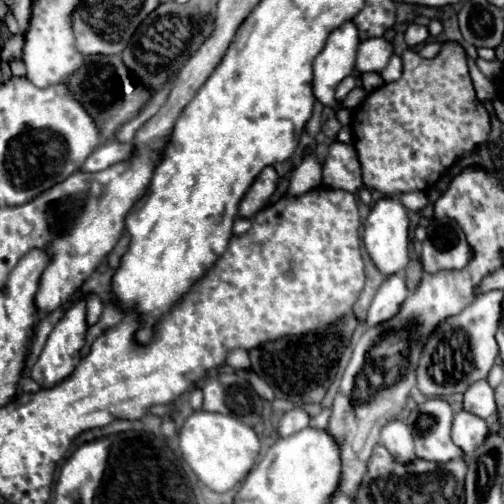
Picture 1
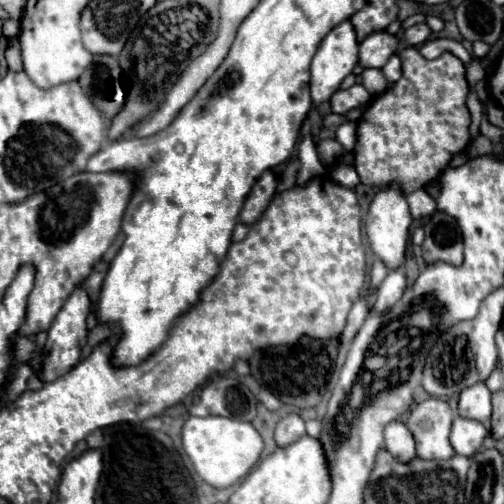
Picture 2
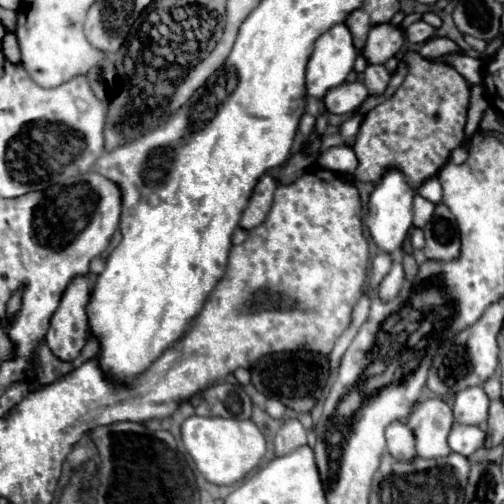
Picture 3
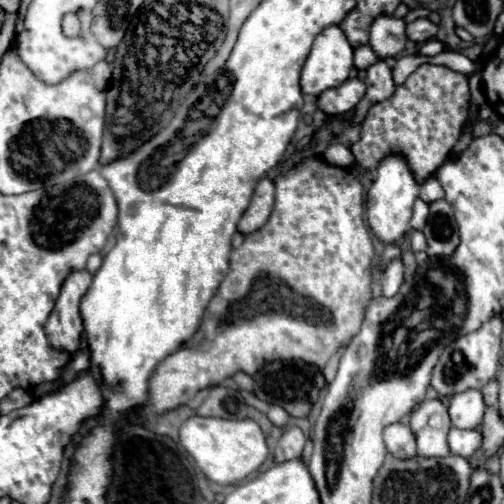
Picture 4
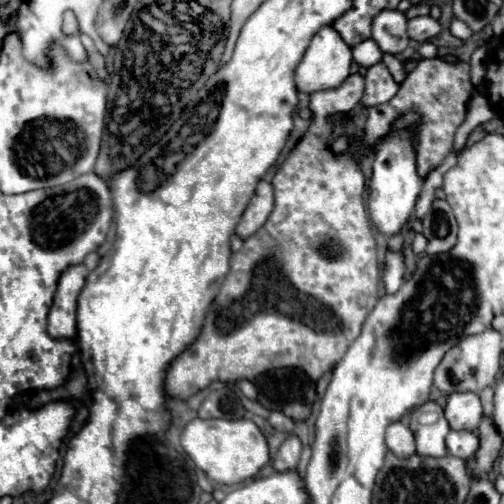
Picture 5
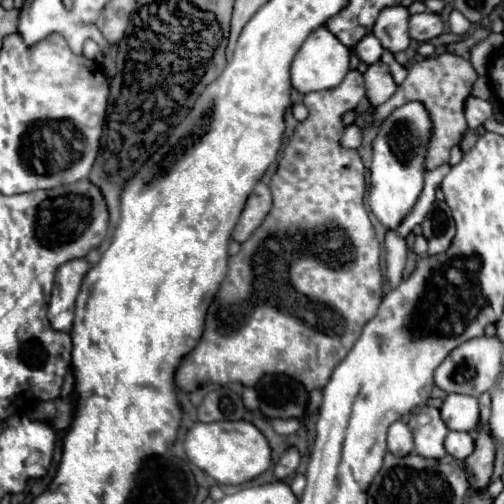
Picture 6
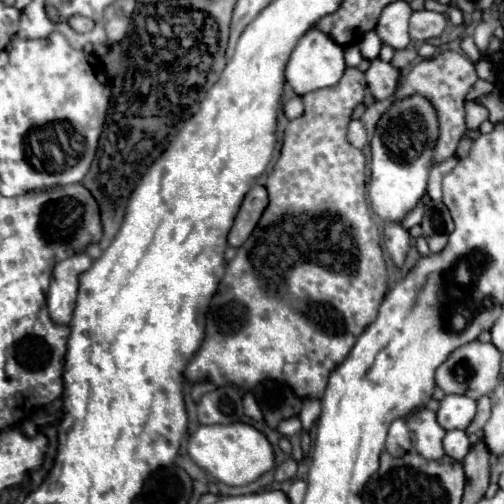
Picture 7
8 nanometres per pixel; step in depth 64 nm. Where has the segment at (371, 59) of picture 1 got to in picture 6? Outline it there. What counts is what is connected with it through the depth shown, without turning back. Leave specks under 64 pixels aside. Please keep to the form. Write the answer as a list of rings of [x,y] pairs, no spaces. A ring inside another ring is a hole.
[[[402,4],[384,8],[384,12],[380,12],[372,32],[380,40],[382,48],[386,48],[394,54],[408,48],[408,44],[410,44],[408,20],[410,20],[408,8],[404,8]]]

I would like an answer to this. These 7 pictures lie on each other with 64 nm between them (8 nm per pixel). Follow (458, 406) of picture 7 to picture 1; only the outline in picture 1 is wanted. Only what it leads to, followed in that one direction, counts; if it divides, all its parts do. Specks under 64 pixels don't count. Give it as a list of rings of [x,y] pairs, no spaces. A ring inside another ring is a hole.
[[[478,380],[468,392],[464,392],[464,410],[480,418],[488,418],[496,412],[494,390],[486,380]]]

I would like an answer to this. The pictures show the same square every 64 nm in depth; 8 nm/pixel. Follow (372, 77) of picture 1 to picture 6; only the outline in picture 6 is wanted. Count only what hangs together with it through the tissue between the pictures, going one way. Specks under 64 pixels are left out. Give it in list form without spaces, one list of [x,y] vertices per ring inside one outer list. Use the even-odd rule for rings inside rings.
[[[374,62],[368,66],[364,74],[366,82],[366,94],[372,106],[378,106],[380,102],[386,102],[396,92],[396,82],[384,62]]]

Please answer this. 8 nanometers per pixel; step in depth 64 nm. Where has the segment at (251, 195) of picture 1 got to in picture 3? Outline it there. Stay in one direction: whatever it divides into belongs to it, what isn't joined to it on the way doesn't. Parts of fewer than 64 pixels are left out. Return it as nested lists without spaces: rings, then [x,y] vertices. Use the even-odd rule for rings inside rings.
[[[264,174],[258,180],[258,184],[256,184],[252,196],[250,196],[248,208],[244,210],[244,214],[240,218],[240,228],[242,230],[252,230],[252,228],[260,226],[266,220],[266,216],[268,216],[268,212],[272,208],[274,190],[276,190],[276,184],[274,184],[272,176]]]

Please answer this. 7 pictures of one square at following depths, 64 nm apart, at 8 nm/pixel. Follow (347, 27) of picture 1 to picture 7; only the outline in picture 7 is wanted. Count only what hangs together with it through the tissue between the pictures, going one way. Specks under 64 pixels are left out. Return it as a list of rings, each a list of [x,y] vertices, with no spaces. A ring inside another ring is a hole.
[[[308,30],[300,42],[296,44],[296,48],[292,50],[288,62],[286,62],[286,68],[284,68],[284,78],[286,78],[286,84],[298,94],[298,96],[304,96],[312,90],[320,90],[320,88],[328,88],[328,86],[336,86],[338,80],[342,78],[346,70],[346,64],[344,64],[344,48],[340,48],[338,44],[334,44],[326,34],[322,32],[314,32],[314,30]]]

